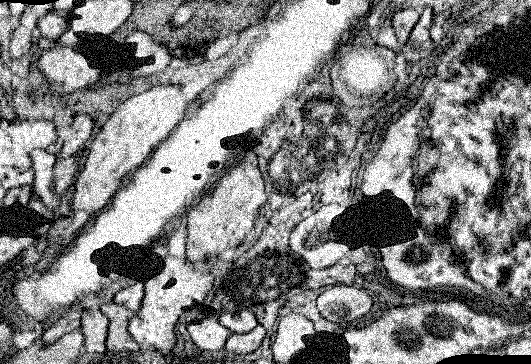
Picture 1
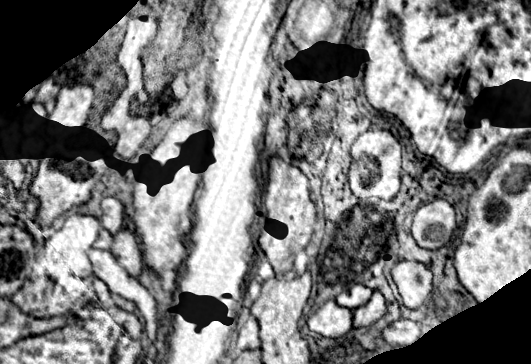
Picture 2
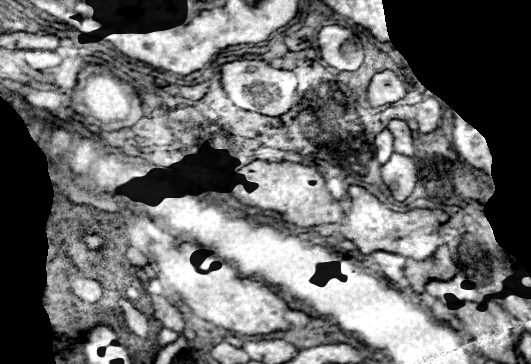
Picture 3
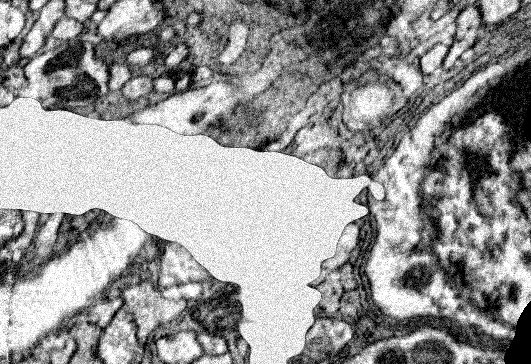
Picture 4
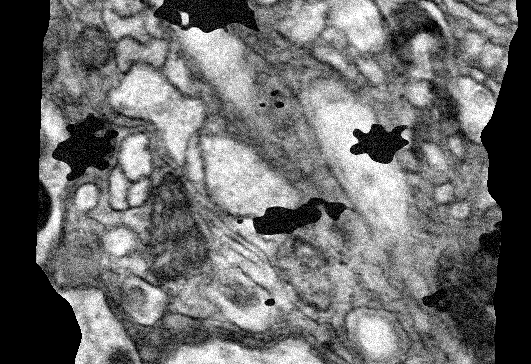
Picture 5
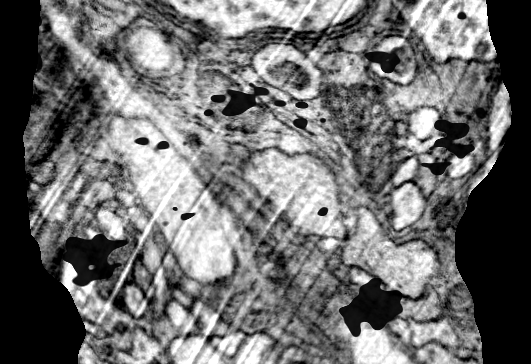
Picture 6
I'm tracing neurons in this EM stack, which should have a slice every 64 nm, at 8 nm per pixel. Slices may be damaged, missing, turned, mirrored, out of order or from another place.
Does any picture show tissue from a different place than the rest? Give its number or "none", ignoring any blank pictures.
none

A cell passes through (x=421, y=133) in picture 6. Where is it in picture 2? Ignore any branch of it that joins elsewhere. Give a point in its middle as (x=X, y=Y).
(x=415, y=281)

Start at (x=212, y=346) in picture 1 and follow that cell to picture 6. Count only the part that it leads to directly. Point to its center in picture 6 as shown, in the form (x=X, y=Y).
(x=408, y=206)

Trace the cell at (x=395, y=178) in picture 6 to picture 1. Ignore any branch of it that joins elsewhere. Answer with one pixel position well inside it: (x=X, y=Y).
(x=244, y=321)

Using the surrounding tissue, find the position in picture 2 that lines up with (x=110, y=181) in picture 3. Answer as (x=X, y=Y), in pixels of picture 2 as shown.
(x=232, y=36)

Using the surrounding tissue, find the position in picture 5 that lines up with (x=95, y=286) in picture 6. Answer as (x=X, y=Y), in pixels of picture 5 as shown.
(x=463, y=108)

